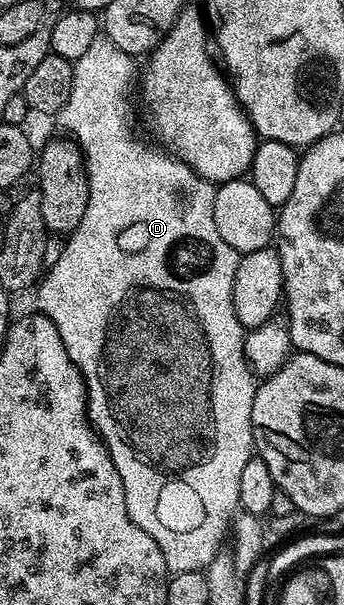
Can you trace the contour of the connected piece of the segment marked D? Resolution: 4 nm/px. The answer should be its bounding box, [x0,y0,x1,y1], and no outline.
[36,34,257,573]

